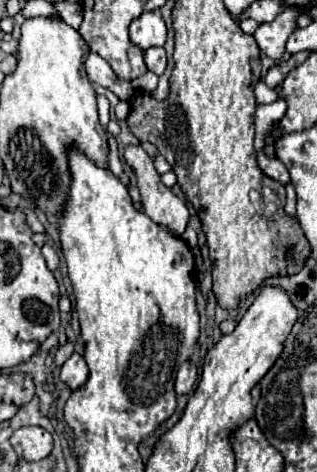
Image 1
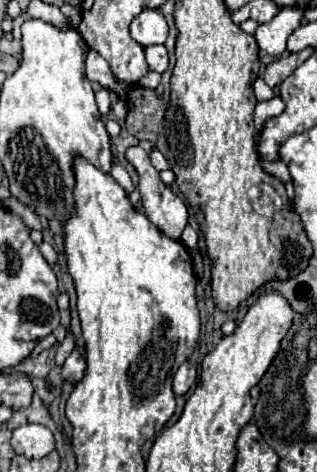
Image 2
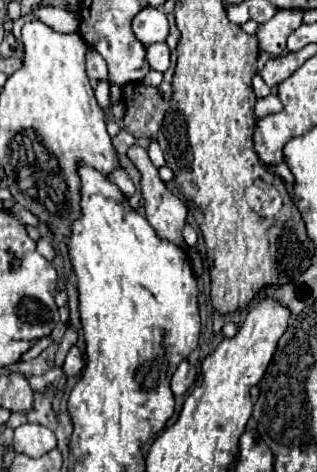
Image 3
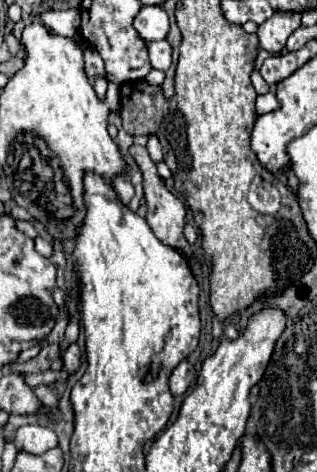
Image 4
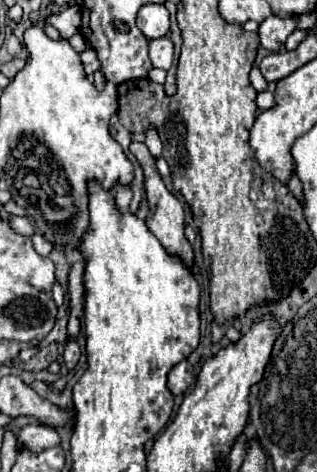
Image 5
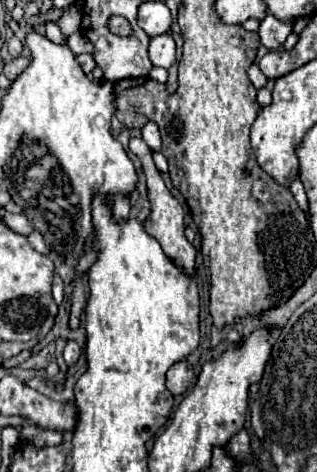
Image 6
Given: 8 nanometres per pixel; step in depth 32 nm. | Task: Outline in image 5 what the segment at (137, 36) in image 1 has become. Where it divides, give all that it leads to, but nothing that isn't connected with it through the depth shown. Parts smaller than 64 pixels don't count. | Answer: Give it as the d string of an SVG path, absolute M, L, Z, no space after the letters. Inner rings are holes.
M146 4L140 8L136 16L136 26L148 40L156 40L168 34L170 30L170 16L162 4Z

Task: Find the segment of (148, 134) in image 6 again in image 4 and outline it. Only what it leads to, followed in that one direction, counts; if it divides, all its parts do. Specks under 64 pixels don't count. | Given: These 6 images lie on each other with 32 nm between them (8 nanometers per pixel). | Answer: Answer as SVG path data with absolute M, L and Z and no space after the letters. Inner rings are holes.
M150 136L148 138L148 152L150 152L150 158L154 164L160 164L164 158L162 158L162 148L160 148L160 142L156 140L156 136Z

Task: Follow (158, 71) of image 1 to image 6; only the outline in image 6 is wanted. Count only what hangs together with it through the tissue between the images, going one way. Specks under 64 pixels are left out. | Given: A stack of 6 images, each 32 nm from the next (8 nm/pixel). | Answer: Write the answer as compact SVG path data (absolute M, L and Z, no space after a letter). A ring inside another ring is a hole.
M170 34L150 38L150 60L154 66L170 68L176 58L176 44Z

